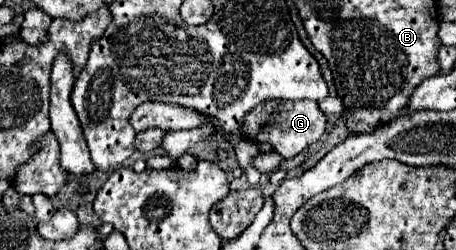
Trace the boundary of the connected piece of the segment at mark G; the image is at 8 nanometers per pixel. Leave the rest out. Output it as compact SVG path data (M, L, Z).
M267 100L267 104L259 104L251 116L245 120L245 134L251 142L267 142L271 144L283 158L293 158L309 144L317 142L325 130L325 114L319 110L317 102L311 100Z

